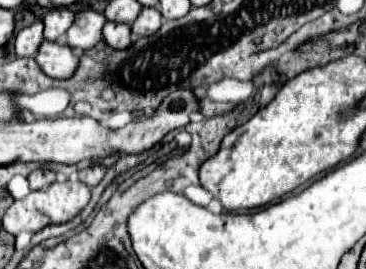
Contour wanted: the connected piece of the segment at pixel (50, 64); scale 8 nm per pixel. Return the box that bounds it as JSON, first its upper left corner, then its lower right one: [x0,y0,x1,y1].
[34,40,78,78]

